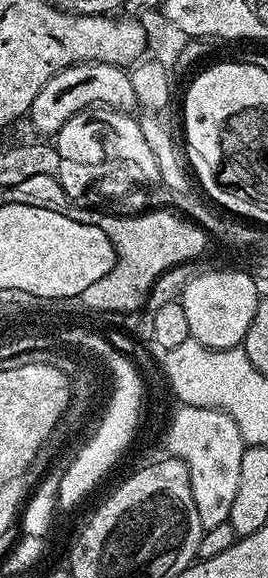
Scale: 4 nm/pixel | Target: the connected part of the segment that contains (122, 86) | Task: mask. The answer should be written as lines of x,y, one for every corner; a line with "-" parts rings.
80,62
77,66
68,66
59,72
35,96
27,118
41,134
55,136
67,120
80,110
88,110
94,106
109,106
113,110
132,111
137,106
135,88
131,88
130,71
120,66
103,64
102,62

